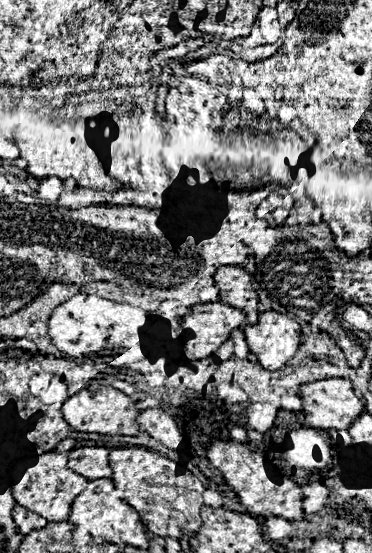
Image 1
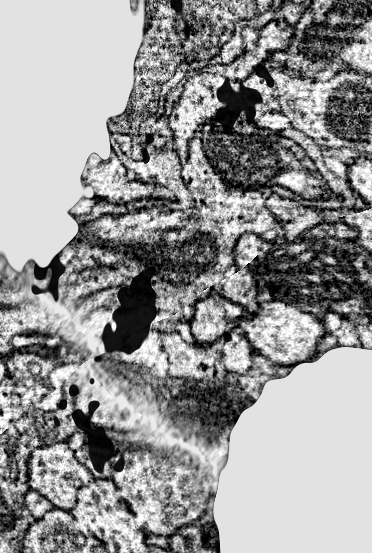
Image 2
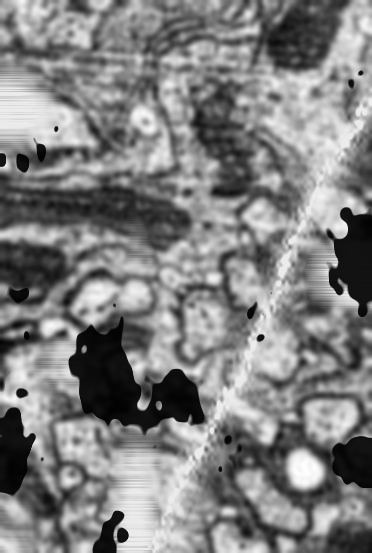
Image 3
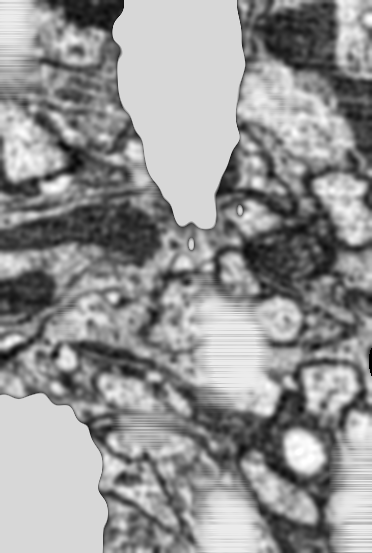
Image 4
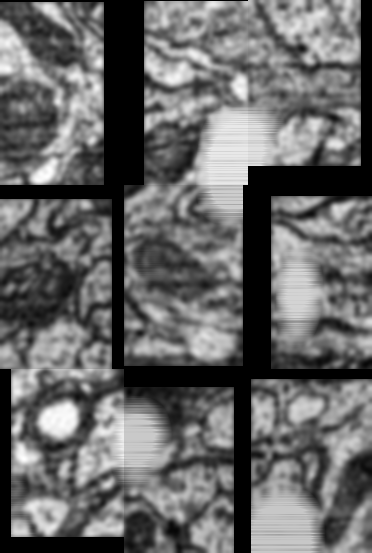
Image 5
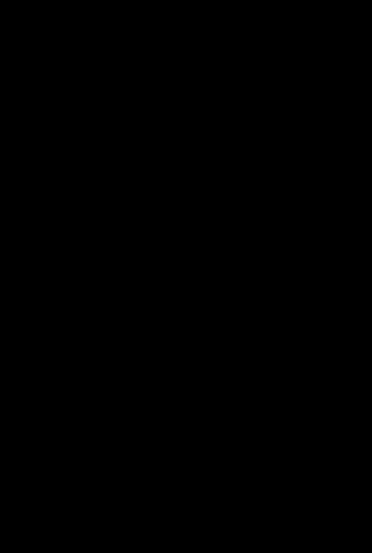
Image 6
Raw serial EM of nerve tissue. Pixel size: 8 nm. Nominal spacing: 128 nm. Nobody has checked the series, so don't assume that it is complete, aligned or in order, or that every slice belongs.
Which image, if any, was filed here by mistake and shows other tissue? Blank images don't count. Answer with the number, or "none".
none

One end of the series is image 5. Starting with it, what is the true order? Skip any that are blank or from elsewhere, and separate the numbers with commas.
5, 2, 1, 3, 4

